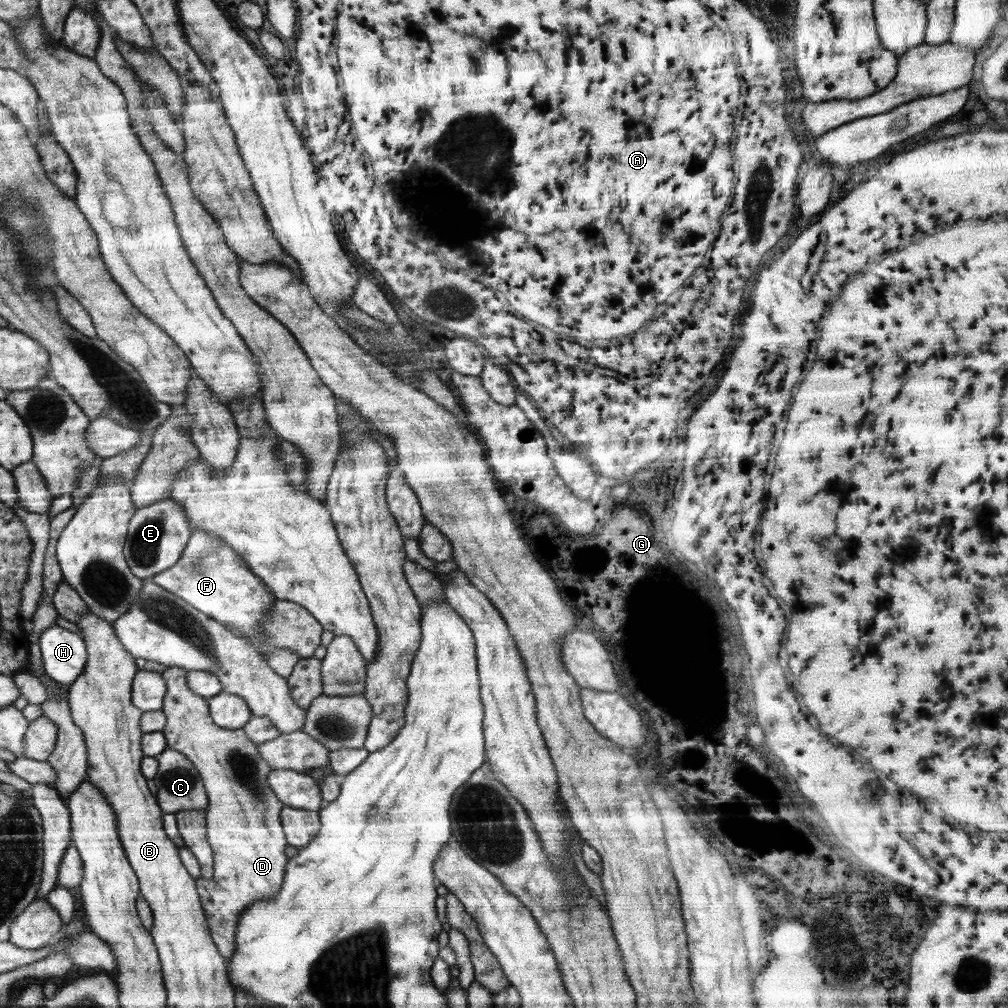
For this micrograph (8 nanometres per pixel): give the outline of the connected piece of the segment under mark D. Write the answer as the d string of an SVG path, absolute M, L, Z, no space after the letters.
M177 665L168 666L162 675L167 682L167 694L163 698L163 709L166 718L164 736L167 748L178 750L187 756L198 768L203 778L203 786L210 796L210 804L206 808L207 839L213 851L213 875L211 879L199 880L199 898L203 903L207 921L210 923L211 937L224 958L229 958L235 951L235 930L239 918L246 908L255 900L269 899L282 888L289 861L286 848L290 845L283 831L282 810L285 803L268 787L268 774L271 766L259 754L259 748L248 739L242 729L224 729L216 726L211 718L209 698L197 695L187 685L185 668Z

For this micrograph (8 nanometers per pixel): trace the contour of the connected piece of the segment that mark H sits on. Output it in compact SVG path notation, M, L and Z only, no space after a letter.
M55 624L40 635L39 649L45 674L64 685L71 685L84 670L86 644L78 633Z

